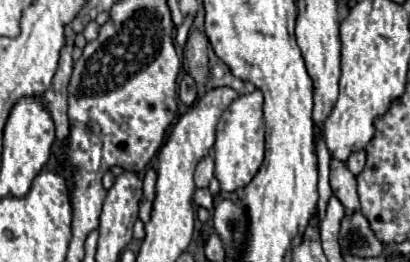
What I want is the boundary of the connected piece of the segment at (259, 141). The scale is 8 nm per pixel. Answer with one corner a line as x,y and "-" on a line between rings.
260,91
248,93
238,97
220,117
218,129
216,129
216,179
220,181
222,191
236,191
246,187
256,171
260,169
260,163
264,161
264,121
262,121
262,103
264,97

